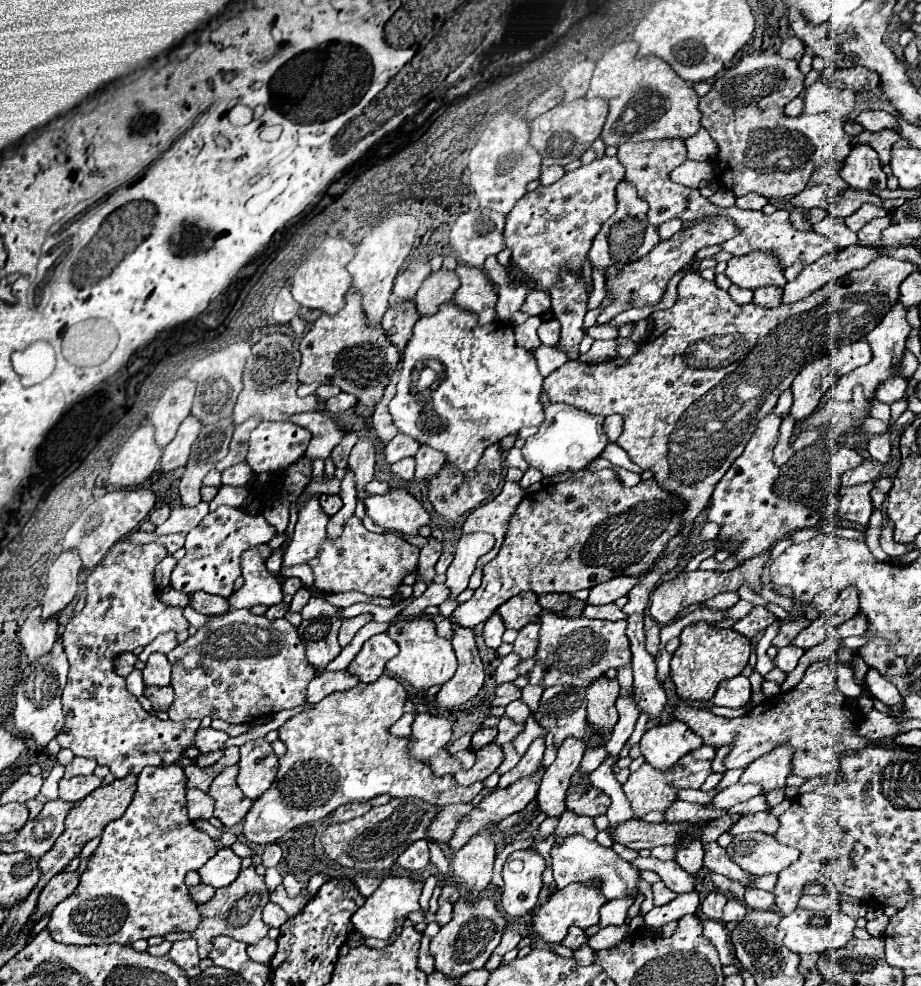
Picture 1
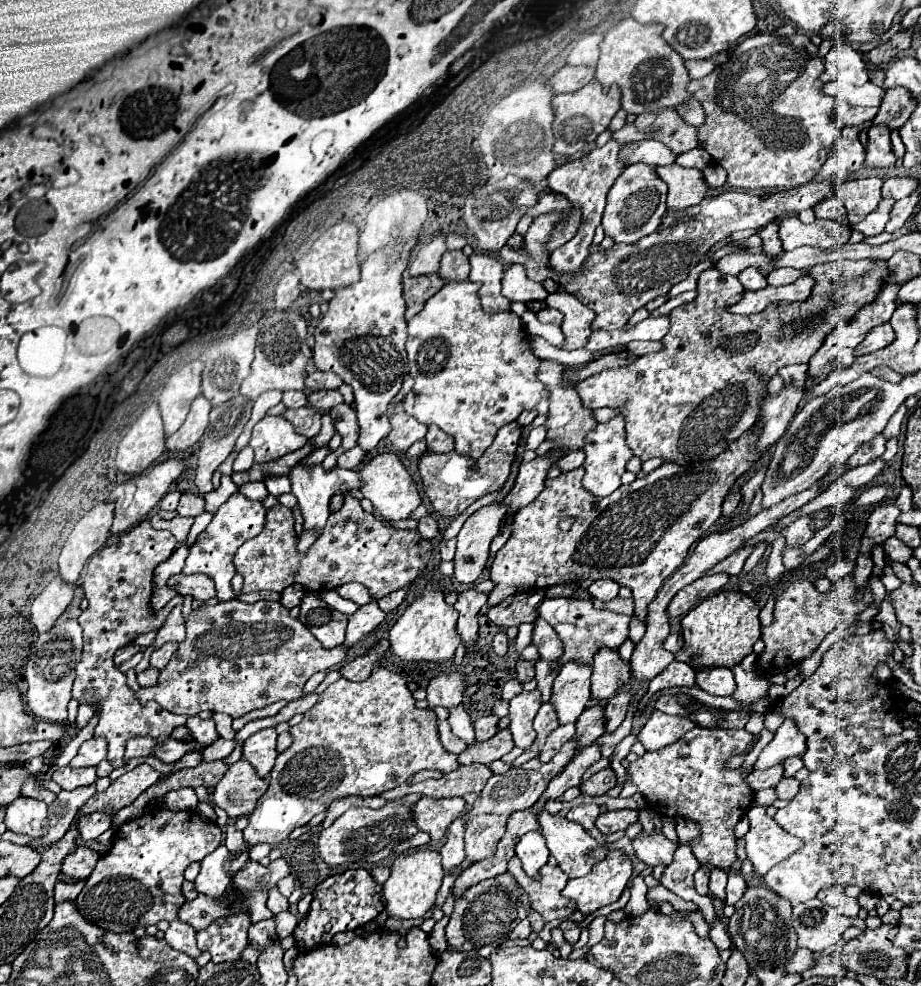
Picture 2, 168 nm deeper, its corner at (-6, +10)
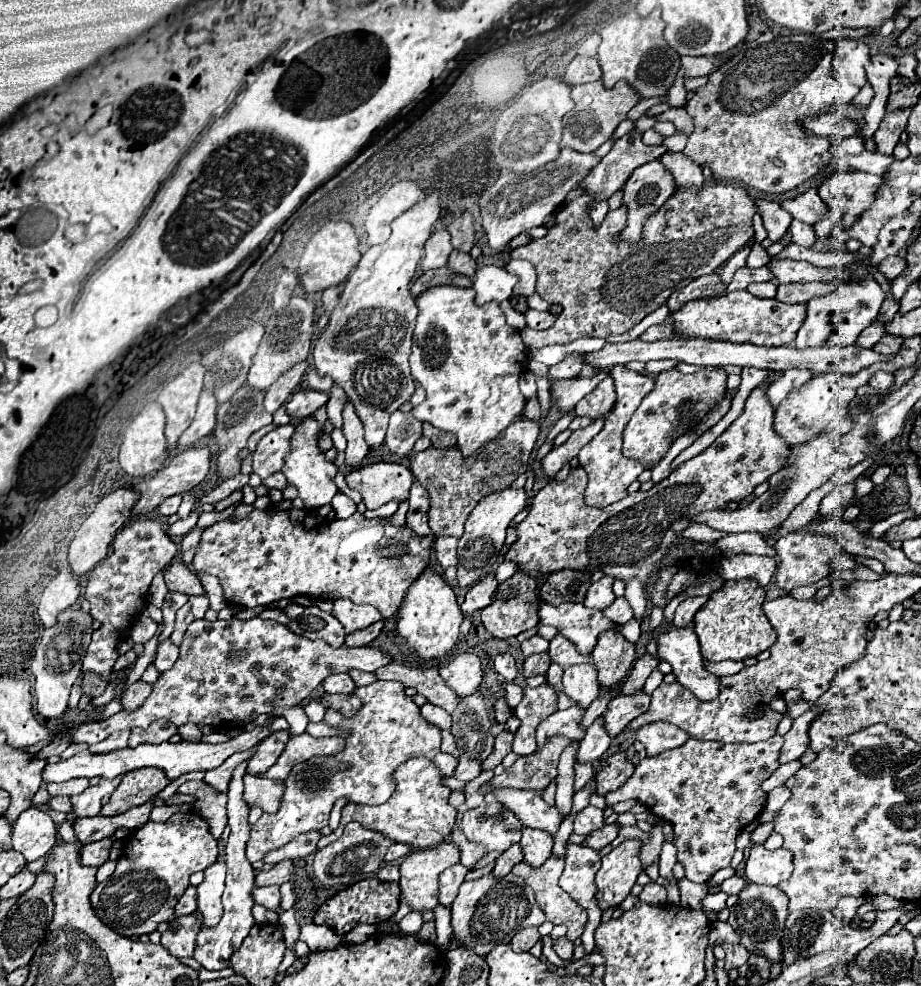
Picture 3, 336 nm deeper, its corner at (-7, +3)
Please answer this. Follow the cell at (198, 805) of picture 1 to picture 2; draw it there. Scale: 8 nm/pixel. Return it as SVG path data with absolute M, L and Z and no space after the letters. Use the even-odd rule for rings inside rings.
M179 788L179 790L171 790L163 796L163 806L169 810L195 810L199 800L195 794L195 788Z

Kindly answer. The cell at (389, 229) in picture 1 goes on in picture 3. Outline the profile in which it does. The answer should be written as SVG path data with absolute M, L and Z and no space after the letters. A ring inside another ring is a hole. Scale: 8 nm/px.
M412 179L396 181L392 185L392 189L388 189L376 201L376 205L370 209L370 213L366 217L368 243L378 245L378 243L386 241L390 235L390 223L400 213L404 213L406 209L416 205L416 201L420 201L420 195L422 195L422 189L418 187L416 181L412 181Z

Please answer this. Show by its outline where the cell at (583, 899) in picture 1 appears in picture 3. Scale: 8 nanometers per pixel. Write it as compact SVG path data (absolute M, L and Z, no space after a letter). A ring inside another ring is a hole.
M626 839L606 857L602 857L602 867L596 875L598 885L596 899L602 911L618 907L634 887L636 877L642 873L640 847L642 847L640 839Z

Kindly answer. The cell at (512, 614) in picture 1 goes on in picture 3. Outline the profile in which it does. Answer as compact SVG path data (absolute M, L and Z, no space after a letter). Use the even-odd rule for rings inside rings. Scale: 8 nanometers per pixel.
M518 571L516 575L512 575L504 583L500 583L496 593L492 595L492 603L480 611L480 615L482 615L480 619L482 619L482 625L486 627L486 631L498 639L510 639L526 629L536 627L540 621L536 615L538 601L530 601L530 597L526 597L526 595L536 595L536 581L534 581L534 577L528 577L524 571Z

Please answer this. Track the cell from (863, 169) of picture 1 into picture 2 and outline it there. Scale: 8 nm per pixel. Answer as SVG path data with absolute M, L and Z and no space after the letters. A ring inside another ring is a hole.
M871 126L867 130L867 144L865 144L865 166L869 168L889 168L895 164L895 156L891 154L891 140L889 140L887 126Z

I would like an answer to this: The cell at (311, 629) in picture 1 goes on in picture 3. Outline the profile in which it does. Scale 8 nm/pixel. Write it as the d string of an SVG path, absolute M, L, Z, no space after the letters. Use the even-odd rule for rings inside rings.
M316 605L304 609L304 613L288 623L290 631L294 631L300 637L306 639L324 639L330 647L342 647L344 645L344 629L342 623L332 617L330 613L318 609Z

